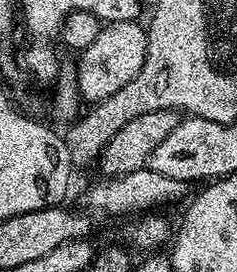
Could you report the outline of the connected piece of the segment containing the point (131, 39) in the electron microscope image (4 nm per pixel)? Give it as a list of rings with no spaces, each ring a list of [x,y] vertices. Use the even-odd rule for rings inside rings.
[[[117,21],[103,26],[93,45],[79,56],[79,67],[75,79],[79,83],[79,94],[88,104],[94,105],[105,97],[113,97],[117,89],[129,85],[141,69],[147,52],[147,29],[139,21]]]

